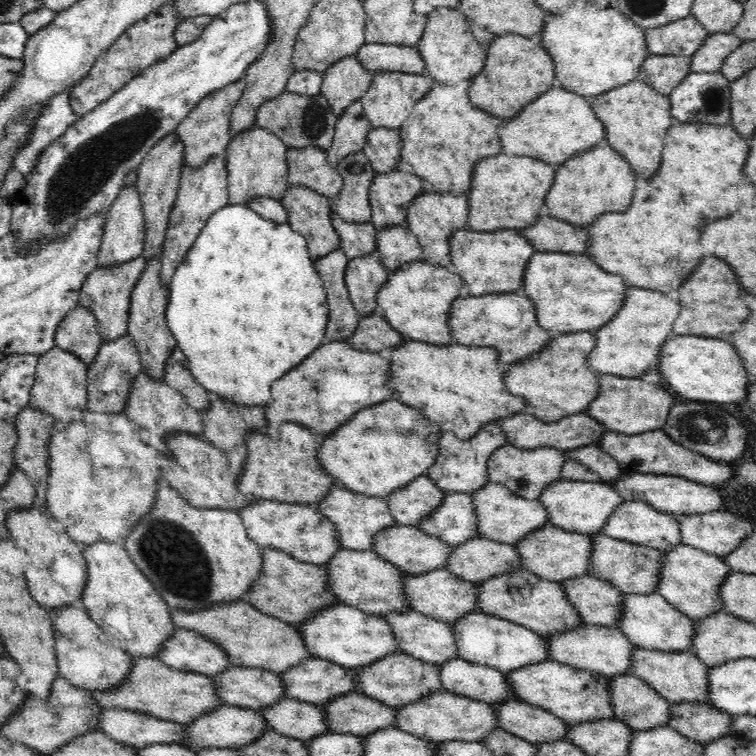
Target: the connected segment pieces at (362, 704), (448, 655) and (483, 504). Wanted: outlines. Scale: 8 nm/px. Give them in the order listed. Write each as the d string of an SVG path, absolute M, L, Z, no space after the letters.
M359 691L330 699L320 707L326 713L325 723L329 726L330 733L363 737L365 734L395 726L397 712L394 707Z
M400 610L400 612L388 612L382 618L386 618L396 642L404 653L428 663L438 666L447 663L447 660L458 658L458 649L450 623L442 620L434 620L414 610Z
M490 480L470 495L476 511L478 533L480 537L486 537L489 540L516 546L530 532L543 527L549 521L547 510L538 499L526 500L509 492L504 485L493 483Z

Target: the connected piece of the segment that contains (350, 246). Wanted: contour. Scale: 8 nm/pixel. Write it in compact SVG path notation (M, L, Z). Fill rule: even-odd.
M334 205L332 207L332 224L338 233L341 249L349 260L368 253L376 253L377 228L371 222L348 222L336 214Z

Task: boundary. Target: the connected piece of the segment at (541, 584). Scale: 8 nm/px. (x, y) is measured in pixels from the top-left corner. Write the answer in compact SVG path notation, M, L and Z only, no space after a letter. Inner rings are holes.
M520 569L494 576L478 583L478 610L500 619L512 621L540 636L556 633L584 625L576 609L564 595L563 588L555 581L543 580L532 572Z

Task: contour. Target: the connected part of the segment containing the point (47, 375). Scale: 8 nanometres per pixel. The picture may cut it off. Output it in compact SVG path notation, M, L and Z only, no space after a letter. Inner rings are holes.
M54 346L47 353L39 356L29 404L52 415L56 427L65 429L67 424L72 422L72 410L87 408L86 381L86 363L74 353Z

